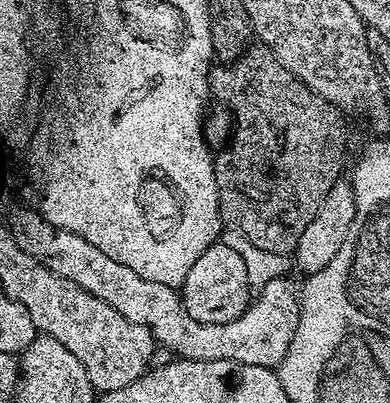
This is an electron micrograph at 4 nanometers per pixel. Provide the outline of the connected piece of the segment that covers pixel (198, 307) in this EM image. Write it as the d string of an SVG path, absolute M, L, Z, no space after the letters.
M220 241L213 243L188 271L188 277L182 282L180 294L184 309L188 309L188 317L196 321L201 323L236 321L236 317L240 317L252 302L252 286L249 283L247 266L235 250Z

